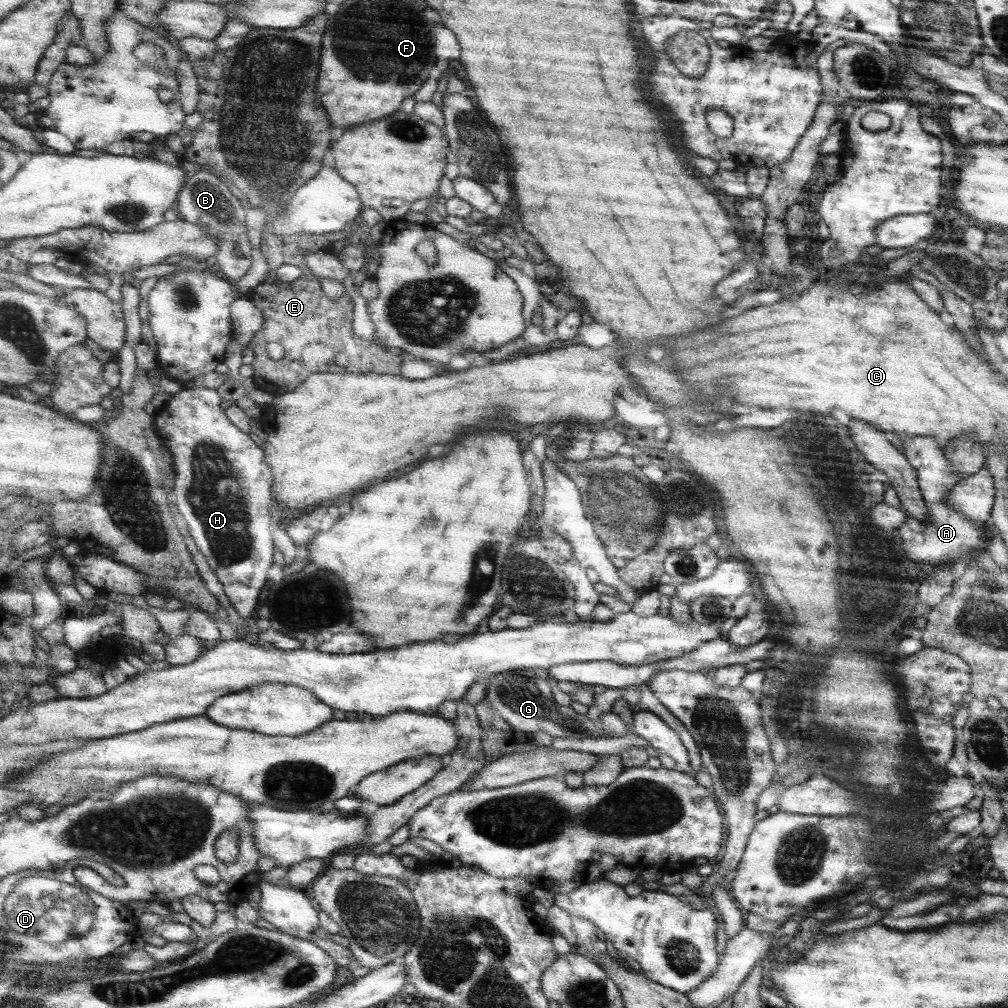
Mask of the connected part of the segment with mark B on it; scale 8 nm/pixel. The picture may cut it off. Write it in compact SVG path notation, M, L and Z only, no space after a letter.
M197 172L195 176L186 179L185 186L181 189L177 199L177 215L183 221L191 224L205 225L221 234L219 250L215 255L217 262L214 269L220 269L224 279L239 281L249 268L253 266L253 248L247 236L245 225L246 211L241 202L231 194L231 190L211 172Z

